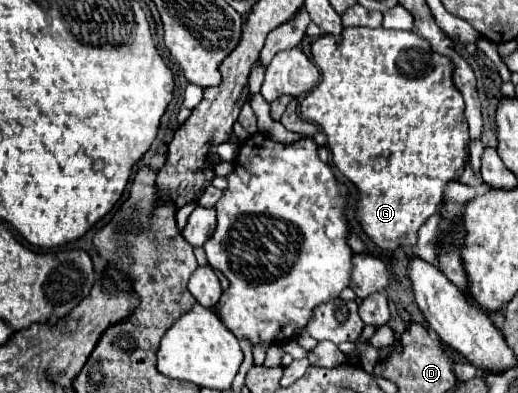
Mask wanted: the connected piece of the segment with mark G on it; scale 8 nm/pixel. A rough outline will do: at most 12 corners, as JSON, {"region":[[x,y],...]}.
{"region":[[416,32],[312,42],[300,116],[384,250],[466,164],[462,92]]}

